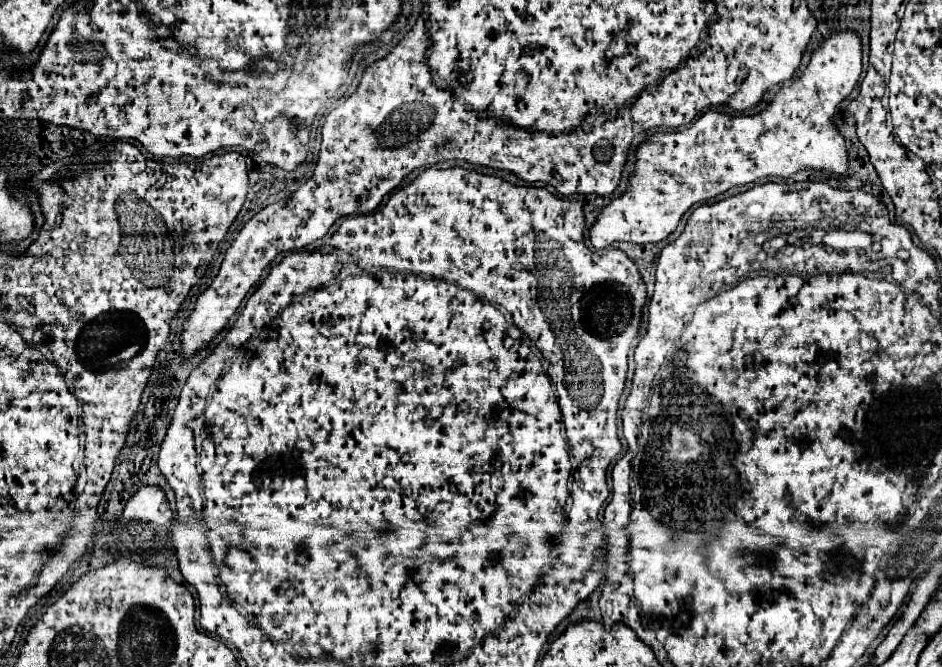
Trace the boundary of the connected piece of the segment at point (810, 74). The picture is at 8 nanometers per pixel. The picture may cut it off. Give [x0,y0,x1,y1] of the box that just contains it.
[590,30,860,250]

